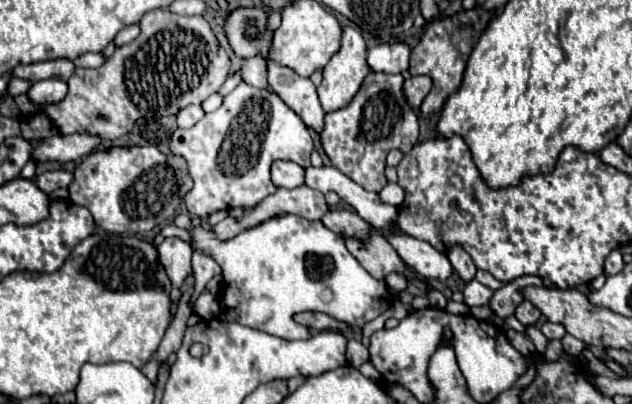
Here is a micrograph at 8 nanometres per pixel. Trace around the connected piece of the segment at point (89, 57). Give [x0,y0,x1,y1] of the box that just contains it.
[74,53,104,67]

